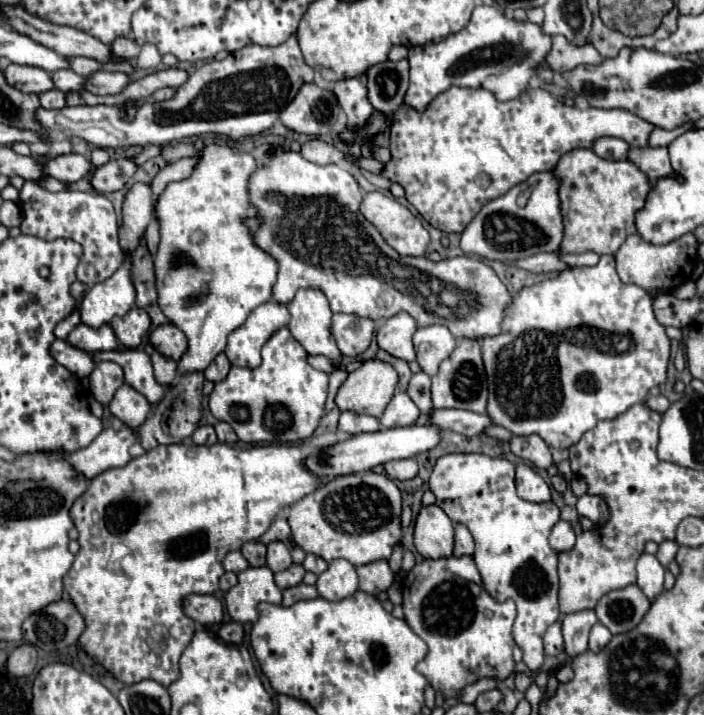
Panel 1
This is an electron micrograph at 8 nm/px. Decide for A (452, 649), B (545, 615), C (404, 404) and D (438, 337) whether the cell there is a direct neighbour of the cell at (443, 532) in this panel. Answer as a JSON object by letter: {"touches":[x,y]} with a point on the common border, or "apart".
{"A":{"touches":[452,548]},"B":{"touches":[445,513]},"C":"apart","D":"apart"}

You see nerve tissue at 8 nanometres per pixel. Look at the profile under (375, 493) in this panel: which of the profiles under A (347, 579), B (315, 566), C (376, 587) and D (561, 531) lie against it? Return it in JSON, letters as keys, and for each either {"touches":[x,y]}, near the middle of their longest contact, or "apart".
{"A":{"touches":[345,560]},"B":{"touches":[318,556]},"C":{"touches":[371,562]},"D":"apart"}

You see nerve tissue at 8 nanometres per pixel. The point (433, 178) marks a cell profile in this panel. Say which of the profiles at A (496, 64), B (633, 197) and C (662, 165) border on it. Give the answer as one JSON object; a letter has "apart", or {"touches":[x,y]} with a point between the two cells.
{"A":{"touches":[470,87]},"B":{"touches":[568,152]},"C":{"touches":[639,147]}}

